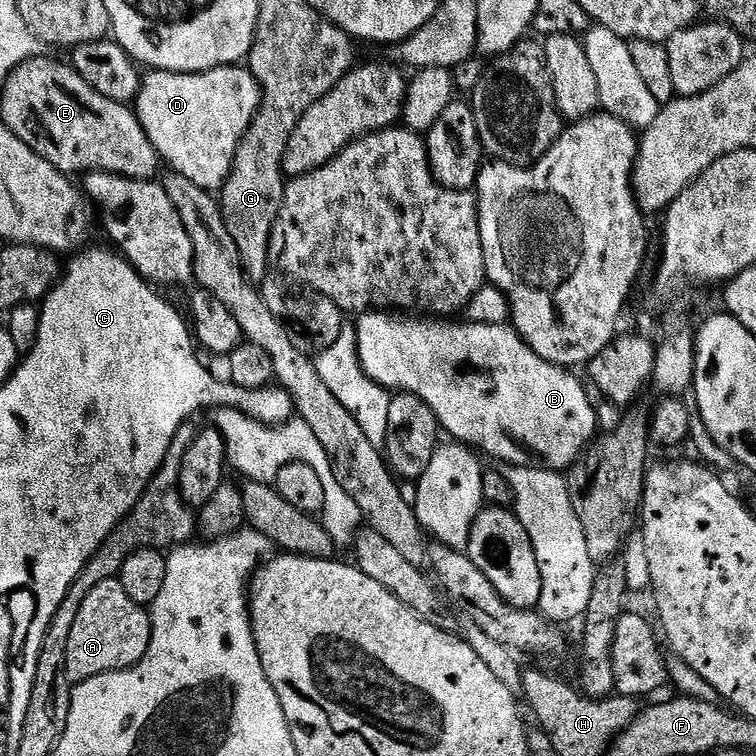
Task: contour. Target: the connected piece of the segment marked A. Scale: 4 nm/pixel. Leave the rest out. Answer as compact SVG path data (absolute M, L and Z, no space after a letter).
M119 579L103 580L86 594L86 602L78 610L78 616L74 618L74 626L70 629L70 640L66 642L64 654L63 675L68 676L69 685L81 684L83 680L94 678L103 672L118 672L121 668L133 668L146 654L152 637L152 618L149 609L145 605L134 602L122 590Z

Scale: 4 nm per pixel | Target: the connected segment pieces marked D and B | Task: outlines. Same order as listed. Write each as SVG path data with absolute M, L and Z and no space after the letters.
M229 66L212 68L209 72L161 72L152 70L141 79L140 92L134 101L134 111L140 120L146 138L154 146L165 165L168 164L175 175L190 178L194 186L215 193L223 188L232 169L240 140L256 117L260 106L260 83L247 67Z
M370 310L363 313L355 323L354 329L357 334L357 352L359 360L365 374L381 387L387 390L395 390L396 392L409 392L418 398L422 398L422 402L426 402L426 406L430 406L430 410L434 410L434 414L438 418L441 429L445 433L448 432L453 441L459 442L465 446L473 444L476 448L481 448L488 456L500 460L505 465L524 465L532 468L545 468L552 472L563 473L572 467L580 456L584 455L590 444L597 439L596 432L596 408L592 405L592 400L588 397L589 389L580 385L580 380L567 368L560 368L556 364L546 362L542 358L538 358L538 354L534 354L534 350L530 350L530 346L524 341L516 329L511 326L502 324L470 324L461 322L461 324L448 324L444 318L412 318L416 320L407 320L404 314L389 314L384 310Z

